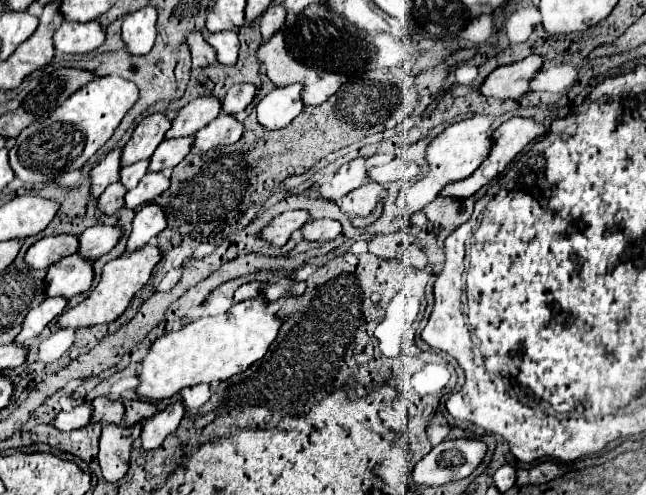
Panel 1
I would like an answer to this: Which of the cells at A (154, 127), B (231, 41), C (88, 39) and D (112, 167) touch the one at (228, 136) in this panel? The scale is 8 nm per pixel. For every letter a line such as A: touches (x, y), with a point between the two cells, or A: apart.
A: apart
B: apart
C: apart
D: apart

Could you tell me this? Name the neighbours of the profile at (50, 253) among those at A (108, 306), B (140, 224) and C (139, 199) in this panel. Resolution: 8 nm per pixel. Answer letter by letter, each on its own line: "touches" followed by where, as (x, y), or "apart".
A: apart
B: apart
C: apart

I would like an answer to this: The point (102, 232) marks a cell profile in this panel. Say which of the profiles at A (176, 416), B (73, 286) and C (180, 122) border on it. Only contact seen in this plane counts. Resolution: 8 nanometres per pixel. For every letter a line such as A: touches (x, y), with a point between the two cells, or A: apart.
A: apart
B: touches (84, 257)
C: apart

